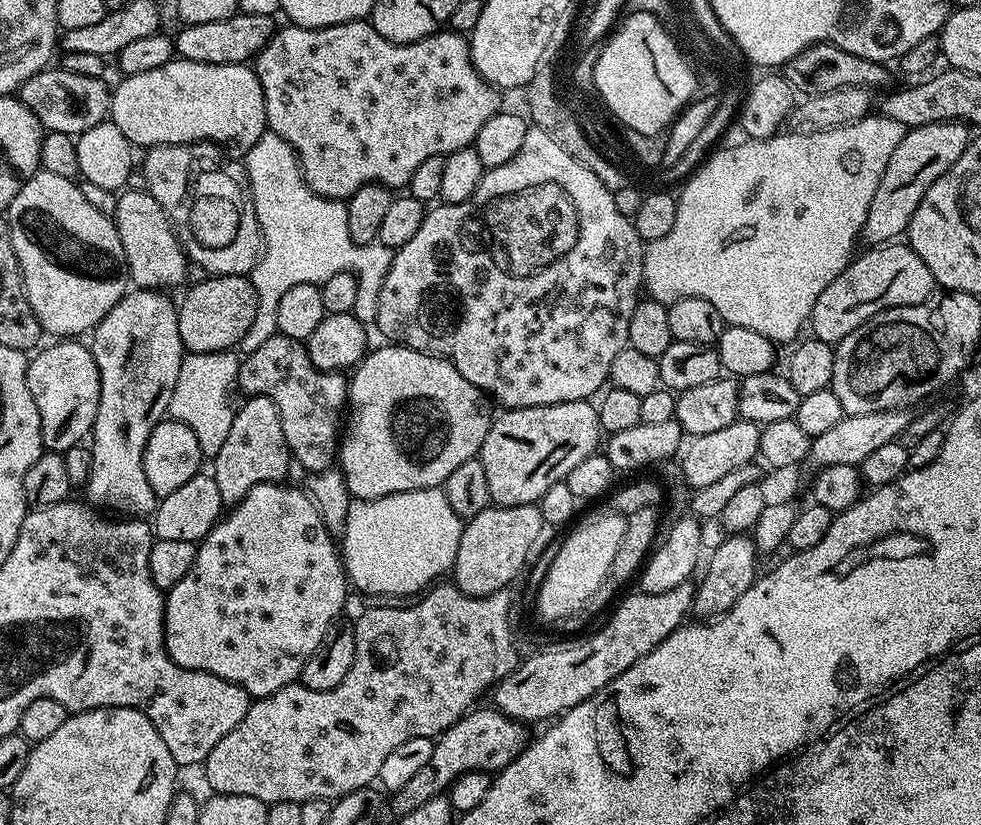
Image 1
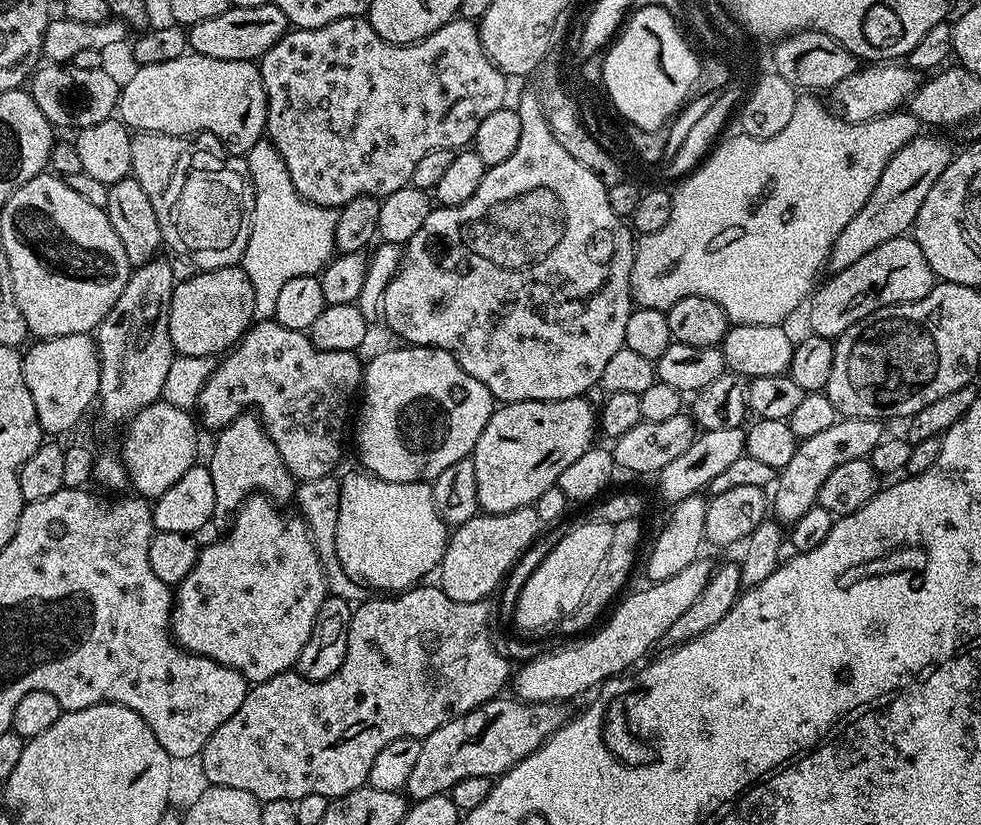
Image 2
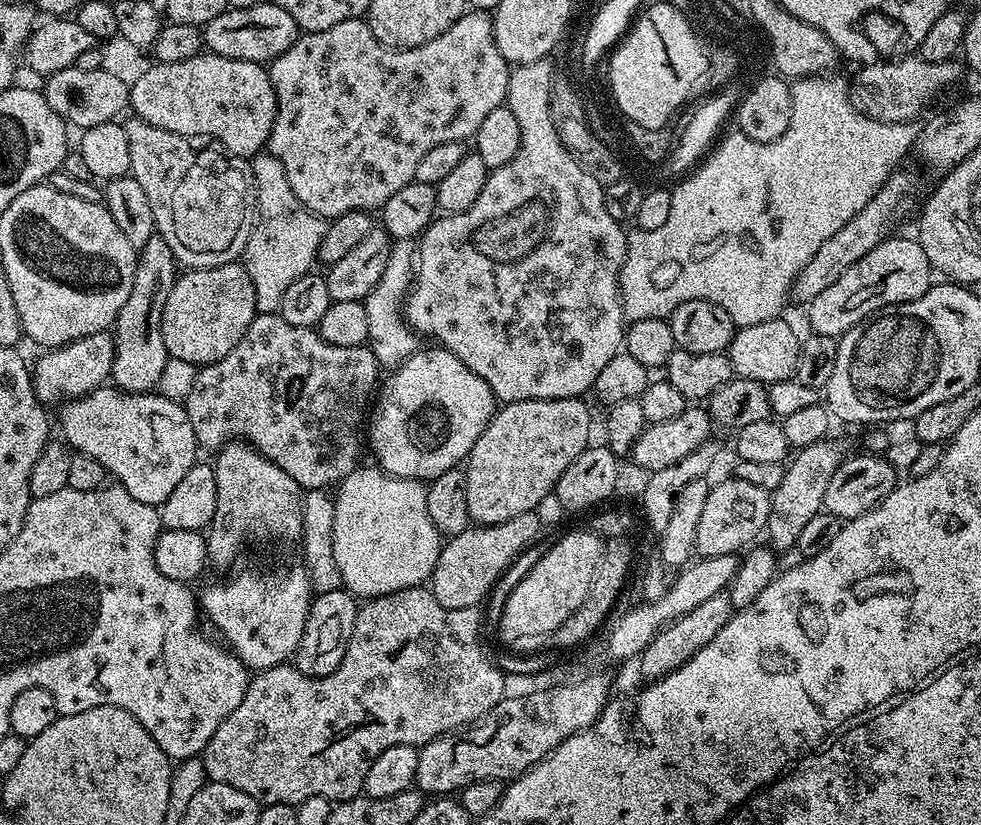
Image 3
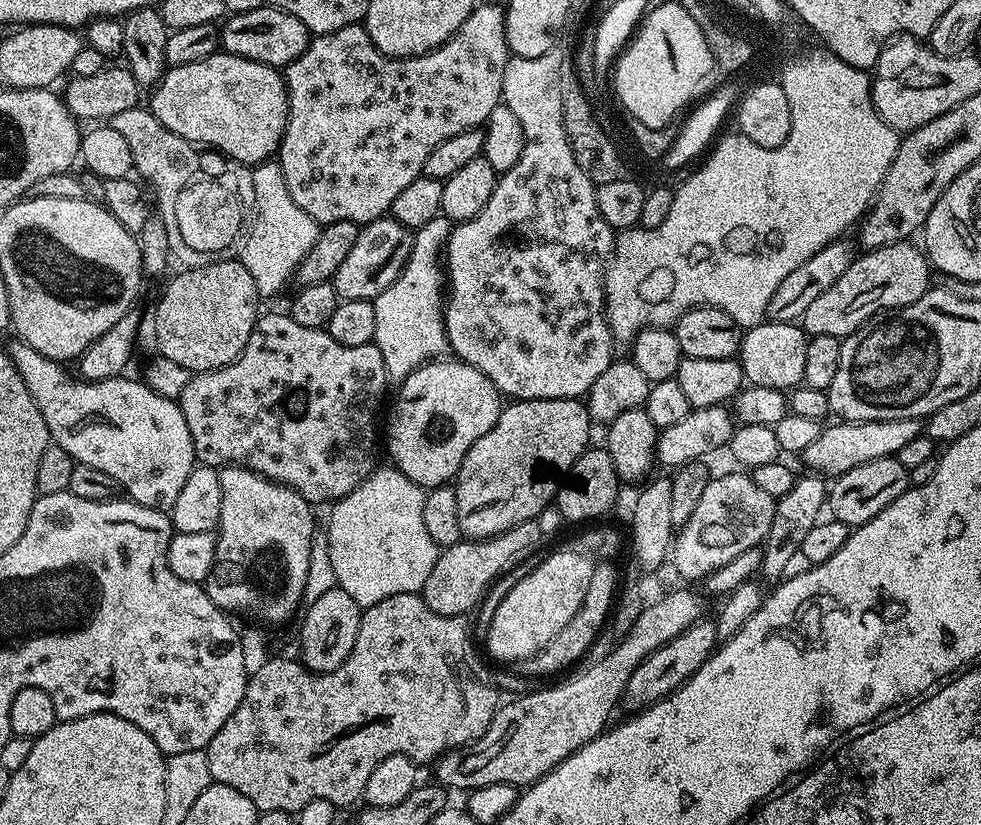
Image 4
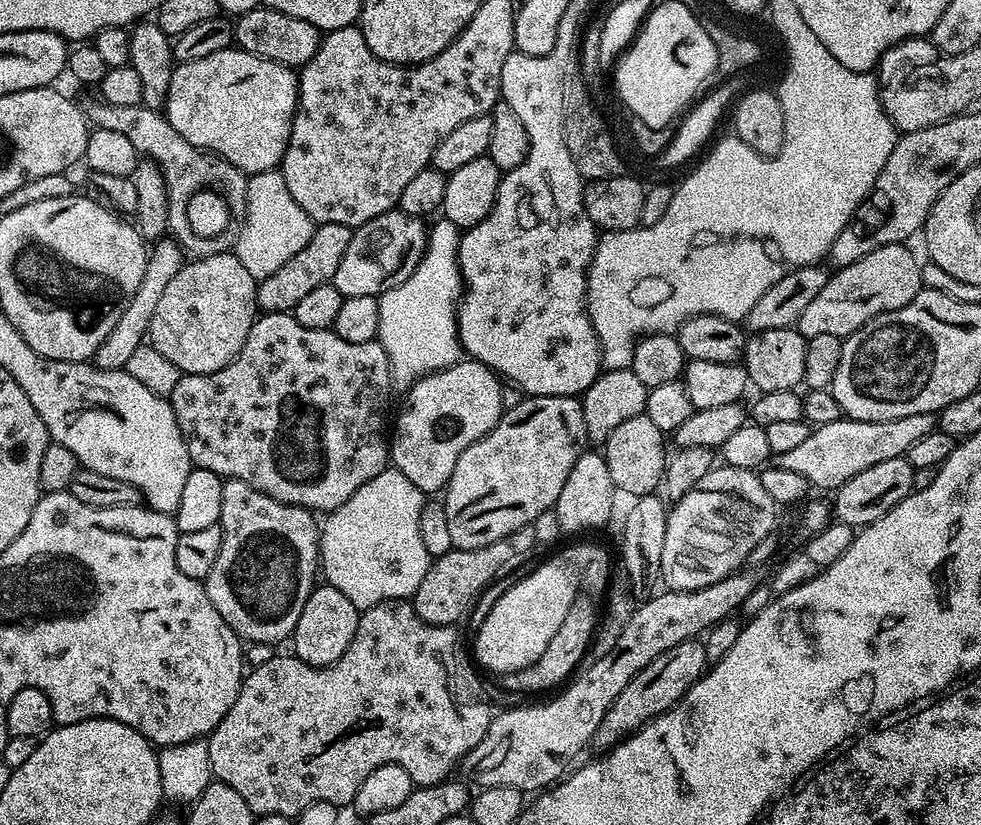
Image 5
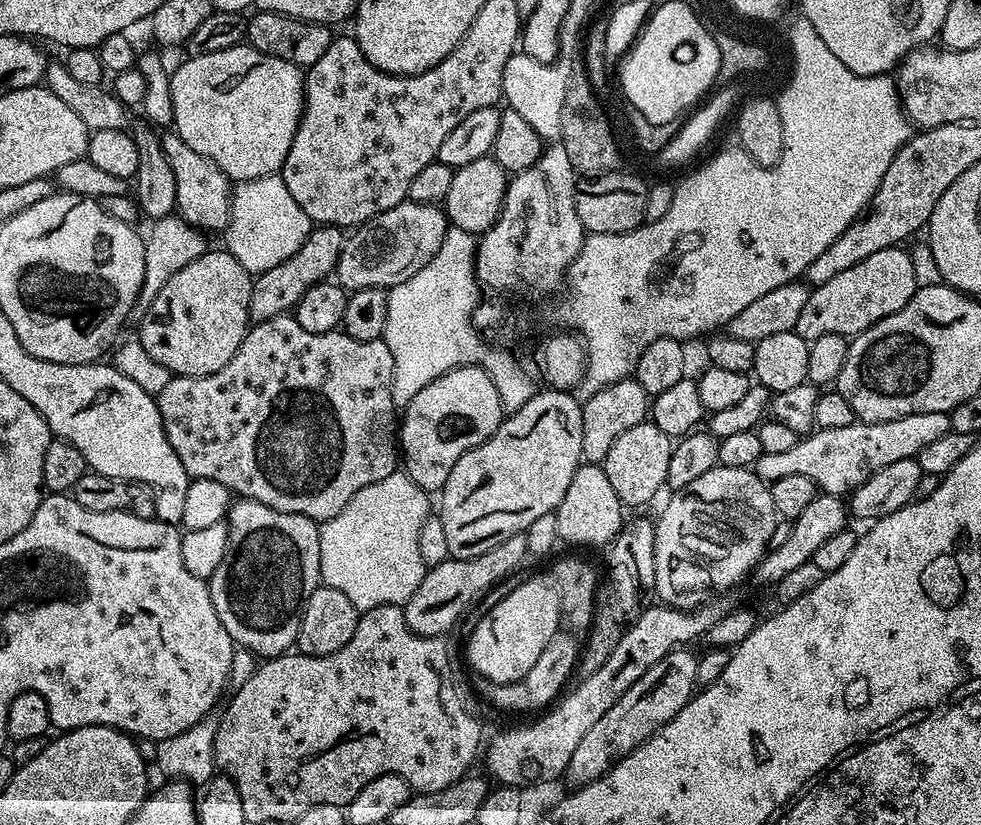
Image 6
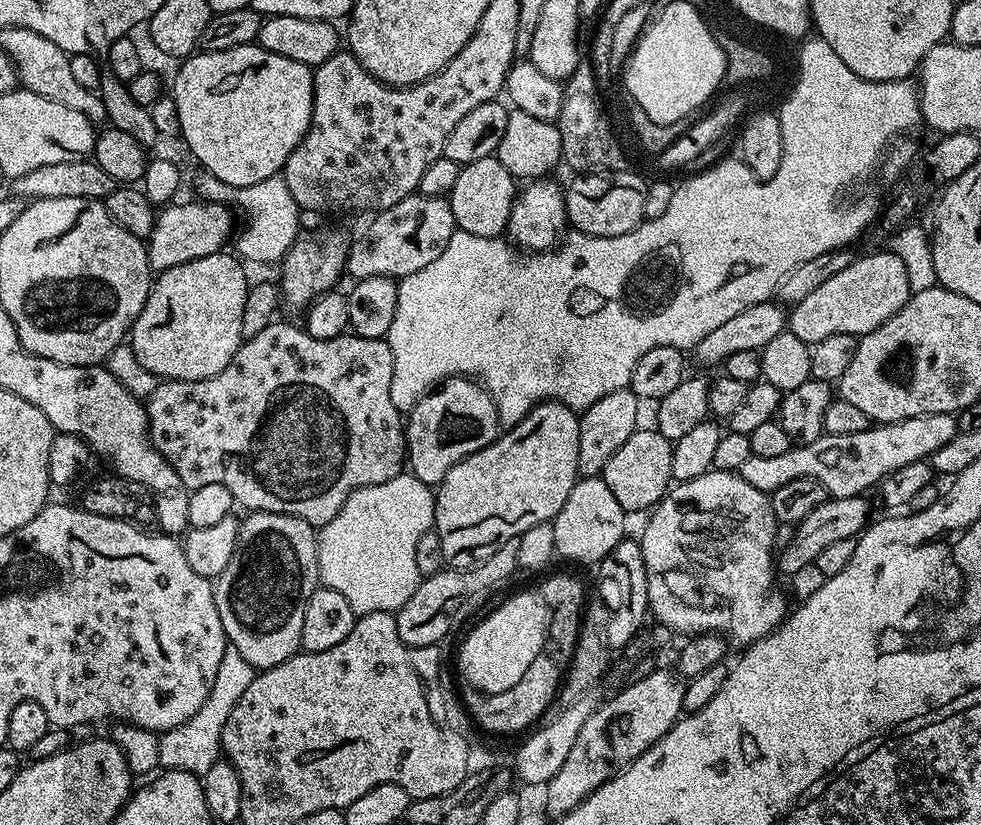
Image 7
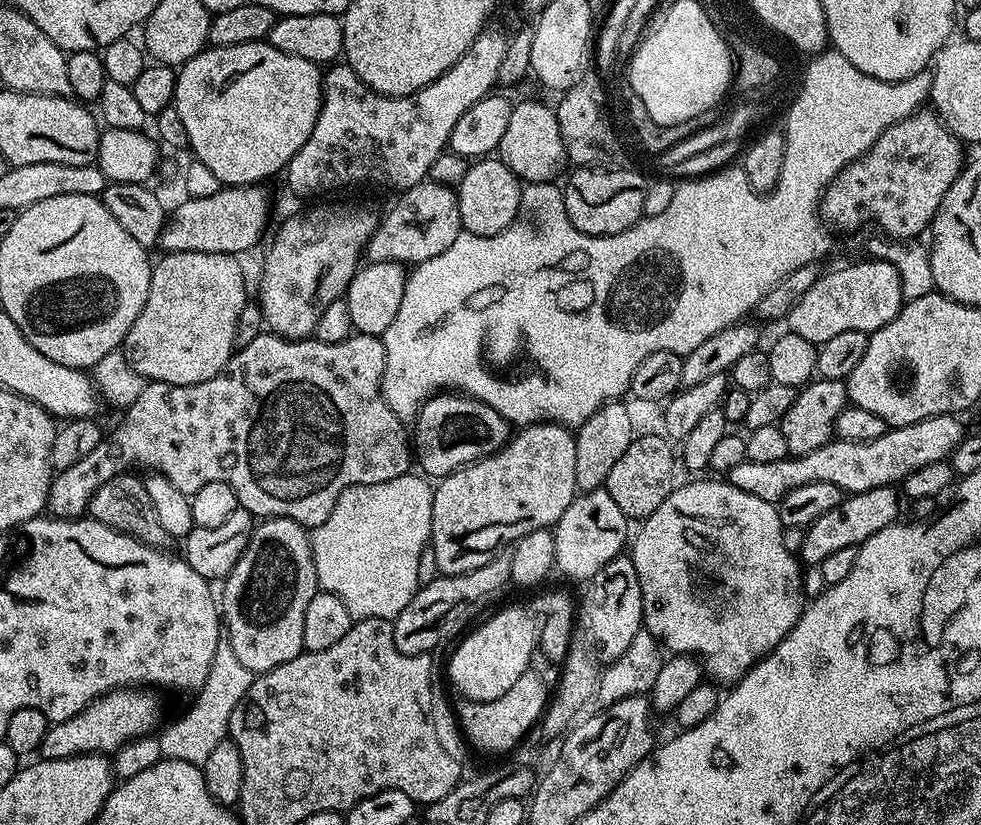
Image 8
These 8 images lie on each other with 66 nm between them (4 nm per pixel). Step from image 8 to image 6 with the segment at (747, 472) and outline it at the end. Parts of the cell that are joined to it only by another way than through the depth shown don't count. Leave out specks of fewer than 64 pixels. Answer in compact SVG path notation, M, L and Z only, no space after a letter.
M946 412L910 414L901 420L887 420L877 424L857 422L850 426L838 426L835 430L816 428L807 436L797 439L790 450L779 454L760 455L754 466L756 477L765 482L787 478L789 474L806 474L806 478L816 481L821 493L847 497L870 474L878 474L882 466L902 462L902 458L914 458L930 442L942 438L942 434L952 431L952 418Z

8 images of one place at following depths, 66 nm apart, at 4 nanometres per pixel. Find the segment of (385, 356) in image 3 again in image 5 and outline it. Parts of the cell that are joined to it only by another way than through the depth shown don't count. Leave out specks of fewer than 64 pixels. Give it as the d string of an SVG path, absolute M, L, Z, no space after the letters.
M443 218L437 220L437 224L433 223L428 229L428 245L414 274L378 298L378 339L392 367L393 389L400 394L407 392L423 376L450 367L462 356L460 335L456 329L456 309L462 295L462 232L454 226L454 222Z

